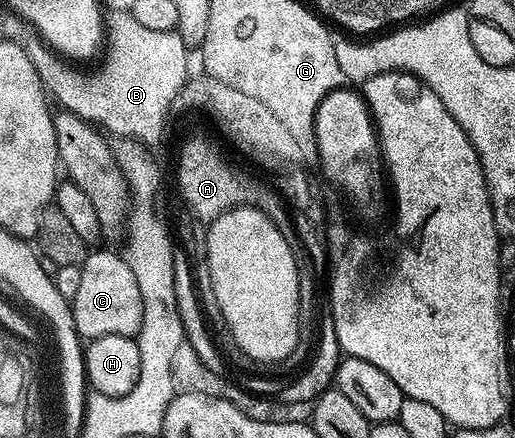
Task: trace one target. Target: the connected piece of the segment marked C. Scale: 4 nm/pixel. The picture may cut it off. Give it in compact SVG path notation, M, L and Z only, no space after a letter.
M96 249L88 253L81 263L81 284L77 287L77 296L70 299L71 315L75 321L75 331L80 339L90 340L101 336L125 336L135 338L141 328L141 292L137 289L137 280L129 272L122 253Z

